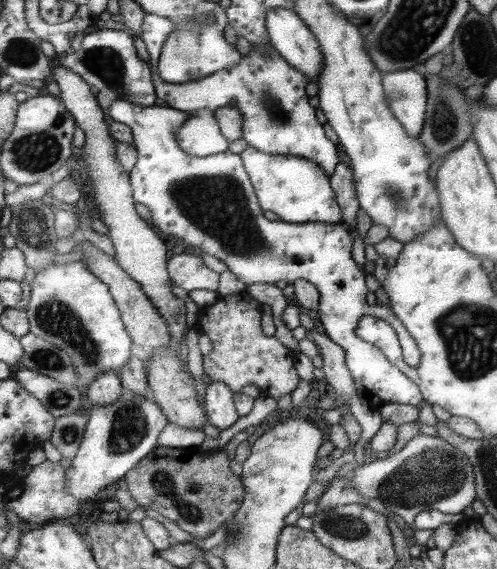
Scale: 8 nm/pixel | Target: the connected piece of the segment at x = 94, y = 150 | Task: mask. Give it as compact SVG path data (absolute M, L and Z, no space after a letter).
M58 66L52 74L52 80L60 86L60 98L66 104L66 108L70 108L70 112L74 114L74 118L78 120L78 126L86 132L86 146L78 152L80 158L84 160L84 156L88 156L84 160L84 164L90 164L90 174L92 174L92 188L94 188L94 212L98 214L98 218L110 226L110 238L114 242L116 248L116 260L118 264L134 278L138 280L144 290L148 292L150 300L154 300L154 304L158 306L158 310L162 312L162 316L170 322L172 328L172 348L168 354L158 356L152 362L152 374L150 374L150 386L156 394L156 402L162 406L162 410L166 410L166 416L170 418L172 424L178 424L182 428L196 428L202 430L204 420L206 420L206 408L200 406L198 398L196 398L196 388L194 388L194 378L192 374L182 372L182 364L178 358L178 344L182 340L184 330L190 330L194 326L194 318L188 312L186 300L180 300L172 294L172 286L174 280L170 278L170 248L164 244L164 240L152 230L154 226L150 224L150 220L140 218L140 214L136 212L134 206L134 184L130 180L130 174L124 170L122 164L116 162L116 138L112 136L108 124L106 124L106 112L102 110L102 104L98 102L92 86L76 72L66 70L64 66Z

